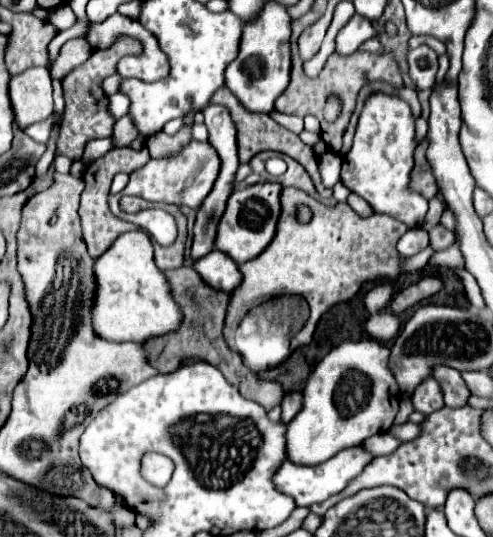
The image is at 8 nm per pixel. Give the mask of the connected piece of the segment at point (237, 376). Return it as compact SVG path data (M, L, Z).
M188 264L182 268L176 268L176 270L168 270L168 272L164 272L164 276L168 278L172 296L176 298L176 304L180 306L184 318L182 318L178 330L174 330L172 334L164 334L160 338L148 338L148 342L142 344L144 352L148 354L150 366L154 366L158 372L166 374L166 372L178 370L182 366L182 362L186 362L186 360L202 358L208 364L216 366L230 384L238 386L238 390L244 398L258 402L260 406L266 408L266 412L270 412L274 406L278 406L284 396L282 386L278 382L258 380L258 376L242 364L240 356L236 352L228 350L228 346L222 338L222 324L224 324L224 310L228 304L228 294L206 286L202 282L202 278L194 272L194 268L190 268Z

